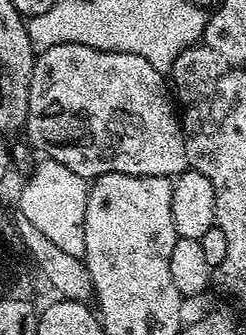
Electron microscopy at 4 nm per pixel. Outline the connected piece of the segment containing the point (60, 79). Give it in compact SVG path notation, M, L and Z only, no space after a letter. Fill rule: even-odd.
M73 43L39 52L30 77L30 109L24 131L51 162L61 163L87 181L106 173L175 177L189 170L184 129L165 72L154 69L138 53L114 53Z

